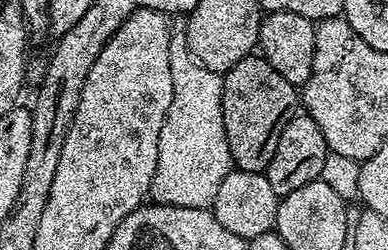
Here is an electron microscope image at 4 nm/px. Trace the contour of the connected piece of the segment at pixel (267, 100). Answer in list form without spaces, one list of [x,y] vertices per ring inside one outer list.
[[[248,56],[242,58],[233,68],[222,75],[223,95],[223,116],[225,126],[225,140],[229,144],[231,161],[234,169],[244,170],[245,172],[257,172],[258,174],[266,171],[269,160],[273,160],[273,151],[277,149],[277,140],[281,140],[281,132],[285,132],[285,124],[295,117],[301,106],[300,91],[289,80],[284,80],[277,73],[273,64],[269,64],[261,56]]]

